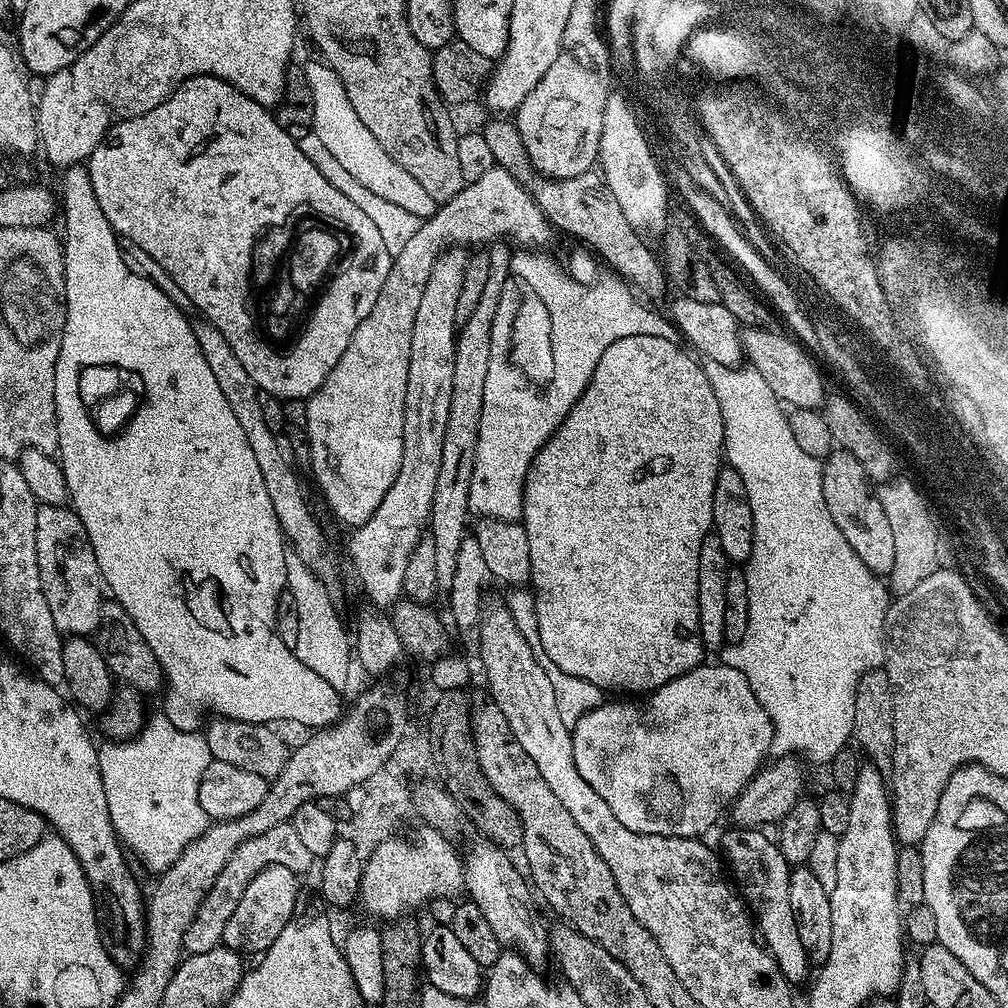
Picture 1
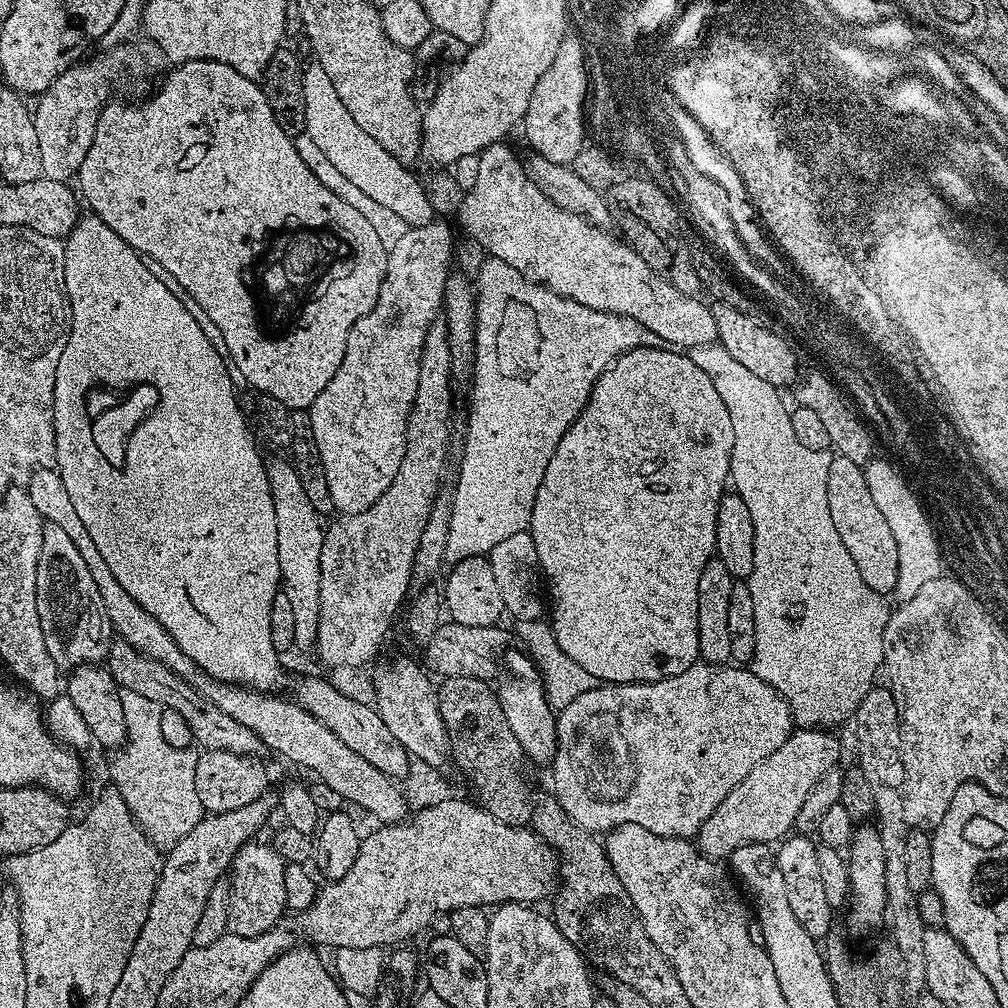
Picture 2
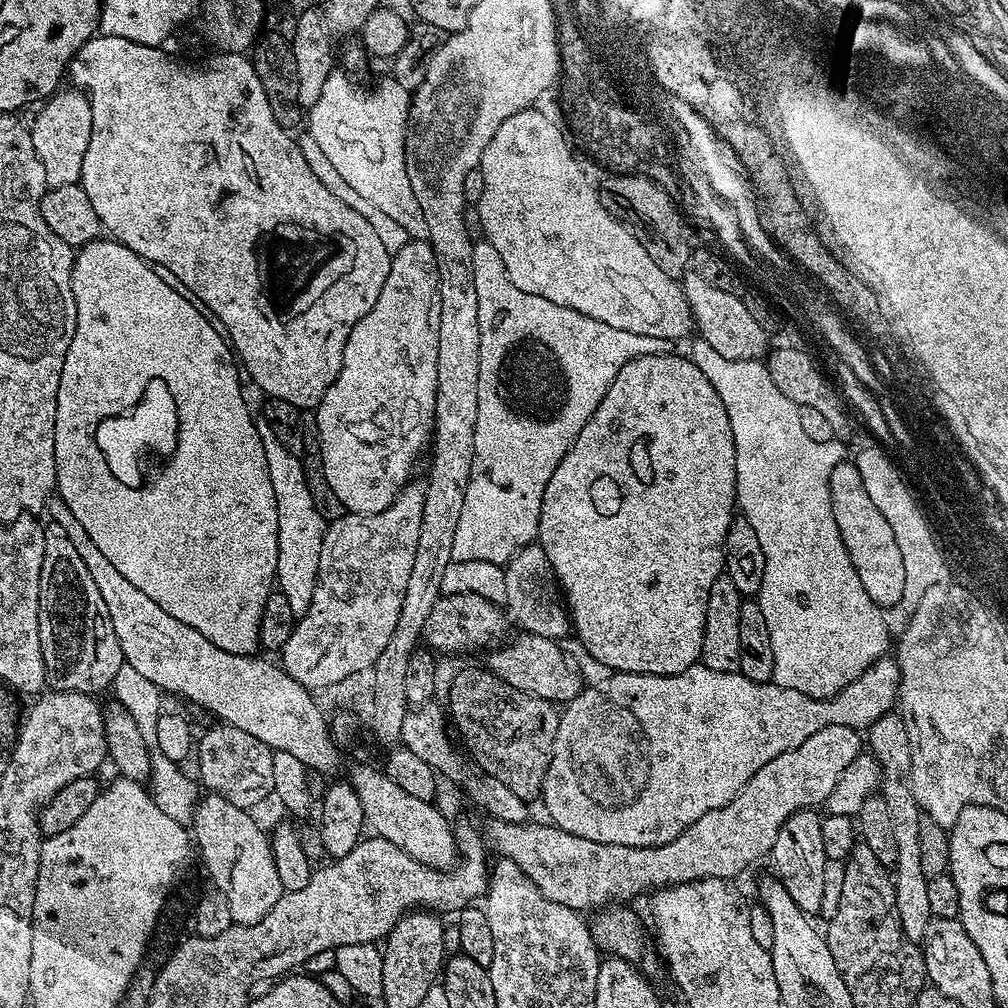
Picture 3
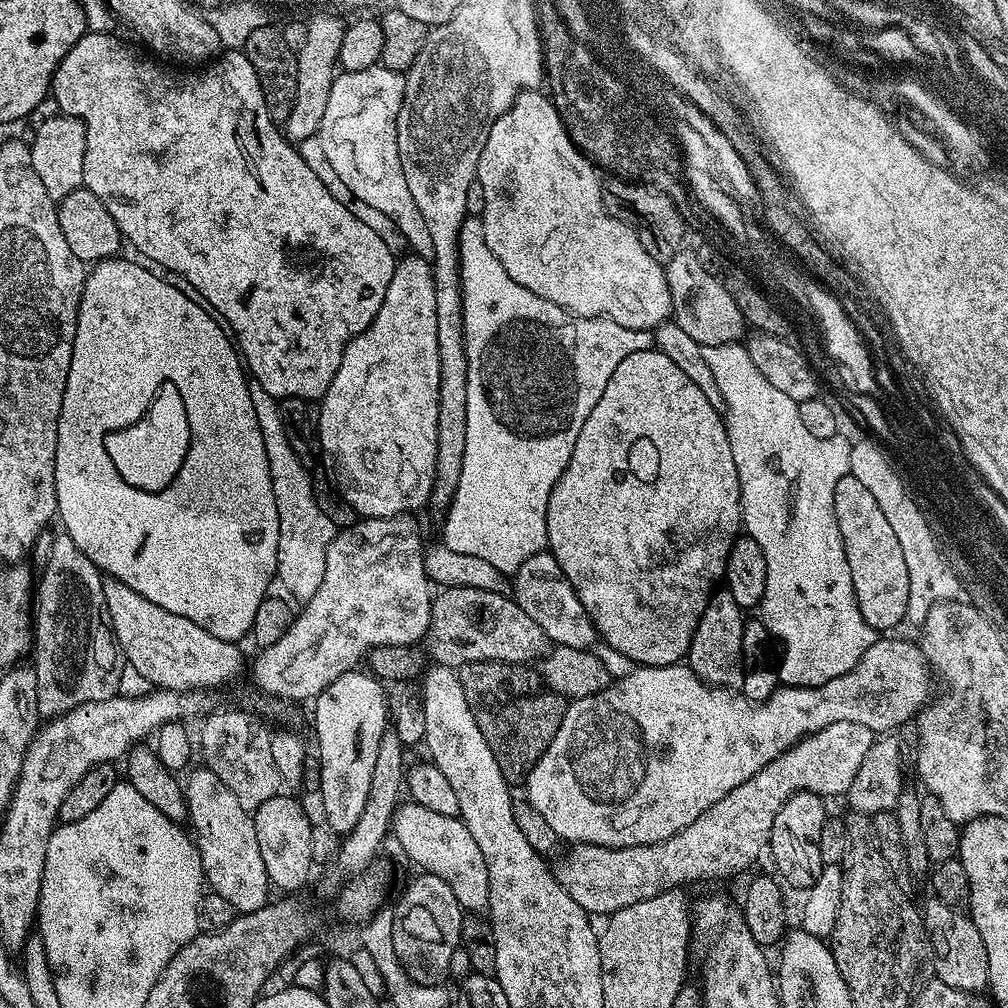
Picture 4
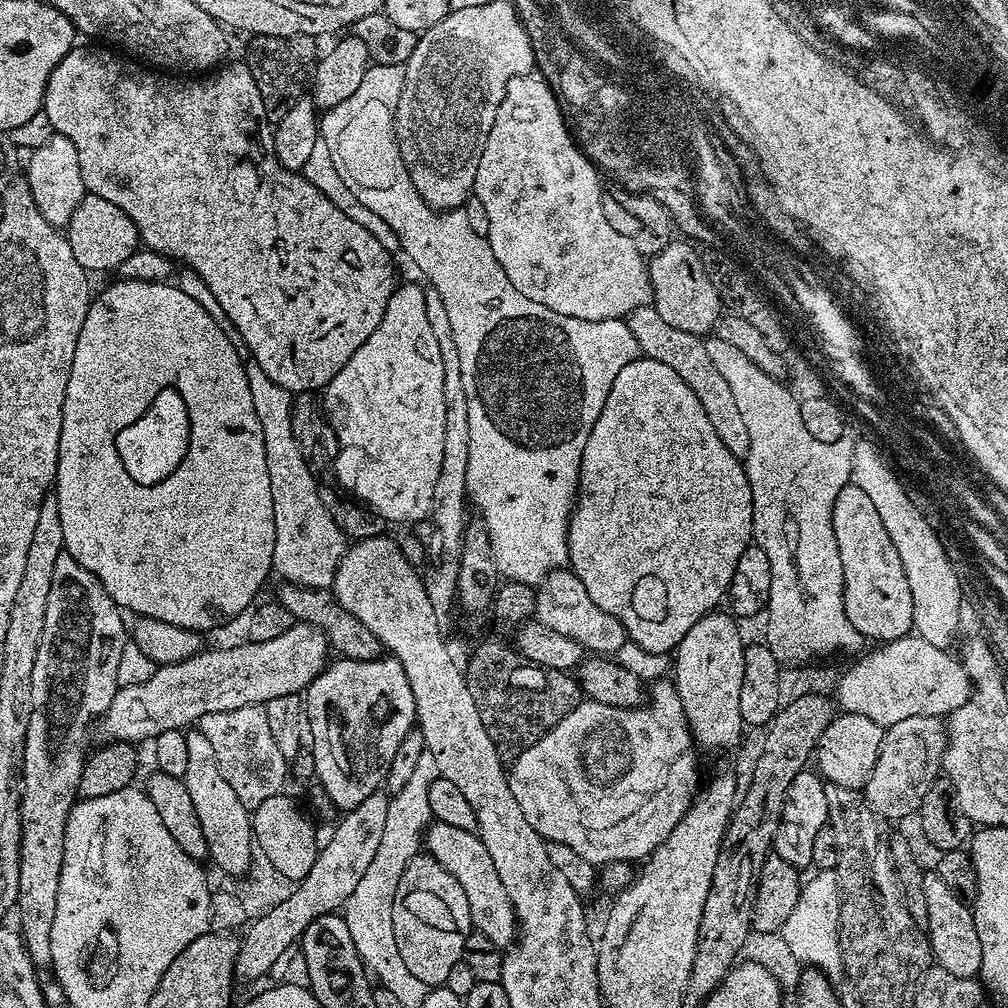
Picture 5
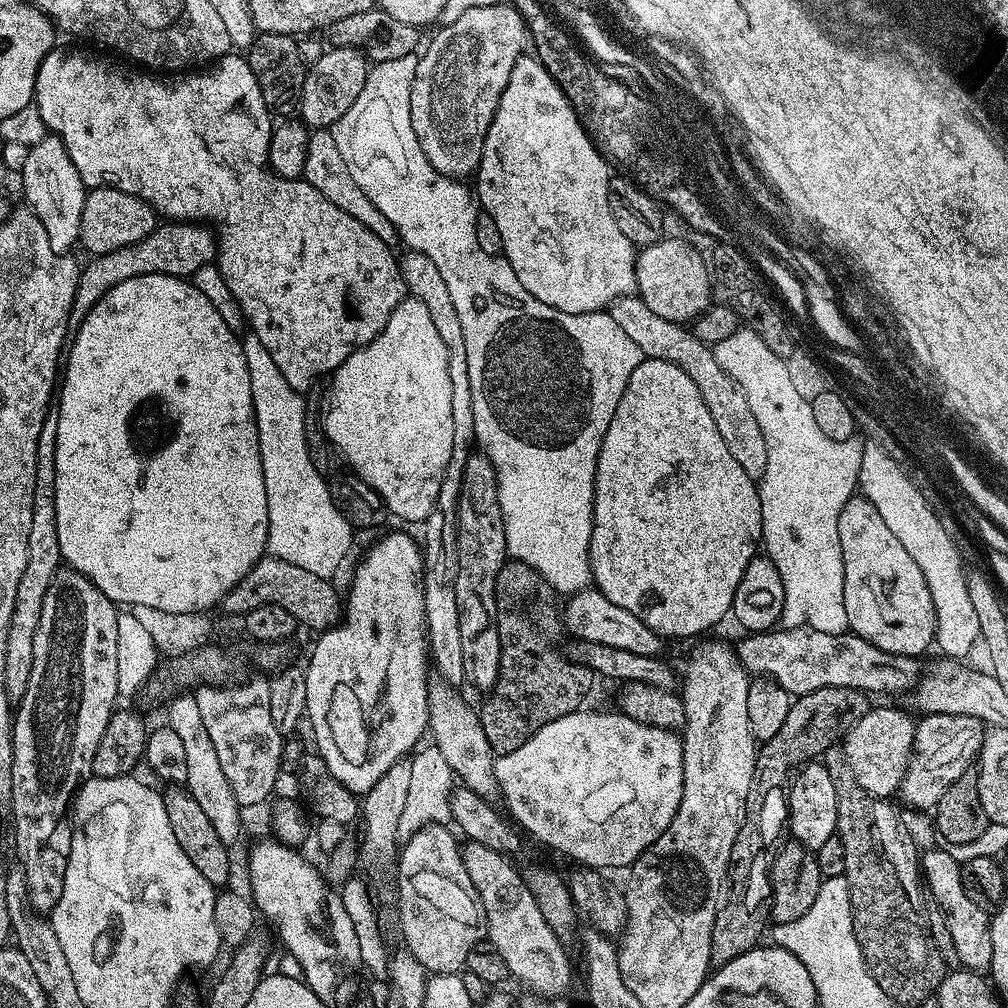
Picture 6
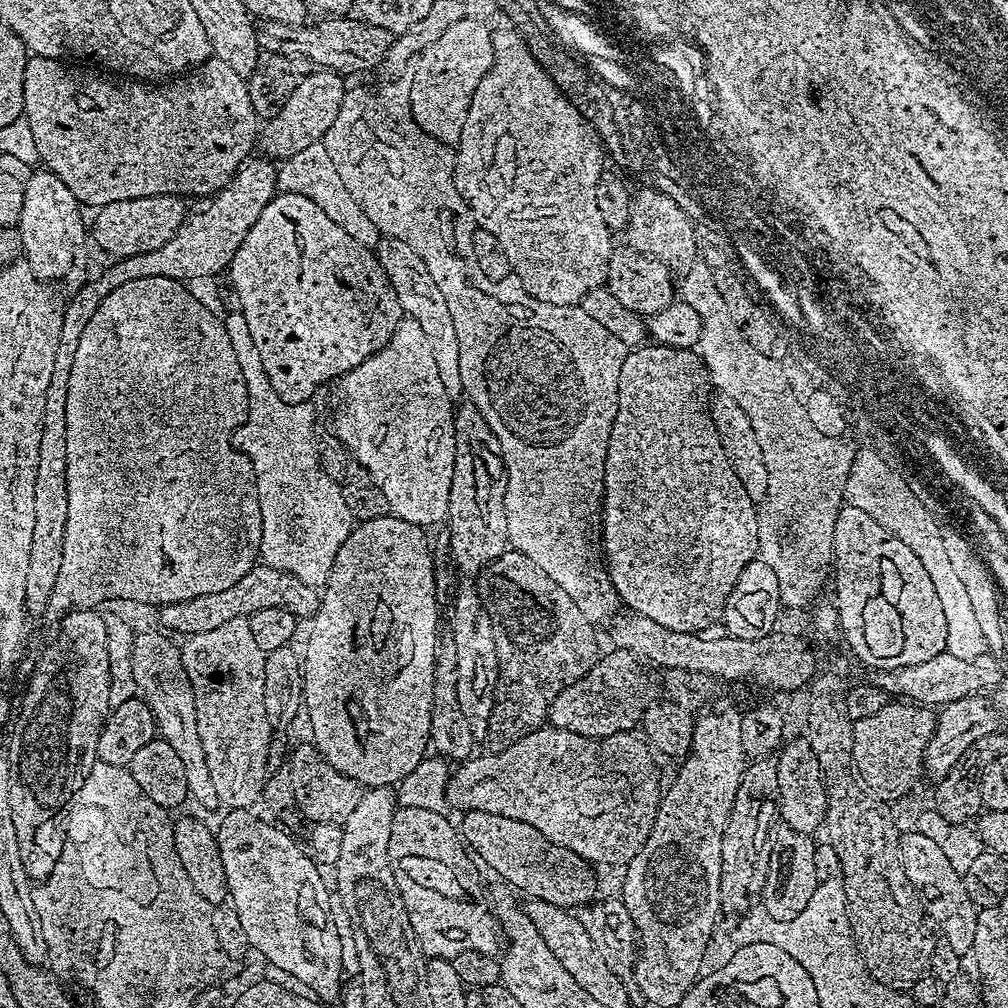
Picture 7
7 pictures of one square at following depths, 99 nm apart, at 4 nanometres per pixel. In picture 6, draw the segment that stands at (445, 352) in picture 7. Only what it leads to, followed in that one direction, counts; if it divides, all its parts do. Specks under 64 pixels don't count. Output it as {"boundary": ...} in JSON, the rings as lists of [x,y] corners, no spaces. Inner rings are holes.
{"boundary":[[[405,251],[405,256],[399,257],[400,273],[404,279],[405,289],[416,299],[426,302],[426,310],[430,310],[430,318],[434,318],[434,326],[438,326],[438,334],[442,342],[446,342],[448,351],[448,369],[450,370],[450,390],[452,391],[452,417],[454,418],[453,467],[462,470],[466,466],[470,453],[474,448],[476,431],[474,430],[474,410],[470,394],[470,374],[466,366],[466,342],[462,334],[462,322],[458,322],[458,314],[454,310],[454,302],[450,302],[450,292],[442,282],[442,276],[426,258],[426,254]]]}

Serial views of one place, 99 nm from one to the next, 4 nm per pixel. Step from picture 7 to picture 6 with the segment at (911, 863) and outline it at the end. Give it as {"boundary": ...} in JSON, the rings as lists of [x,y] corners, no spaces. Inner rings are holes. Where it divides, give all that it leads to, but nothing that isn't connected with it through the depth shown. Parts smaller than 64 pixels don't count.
{"boundary":[[[940,848],[925,854],[922,876],[923,879],[924,876],[928,879],[928,888],[932,891],[933,898],[940,903],[941,910],[948,915],[948,936],[952,939],[953,946],[956,947],[956,956],[961,960],[960,964],[967,971],[980,974],[992,963],[990,916],[972,901],[971,894],[964,889],[966,880],[962,875],[961,865],[953,858],[951,851]]]}

